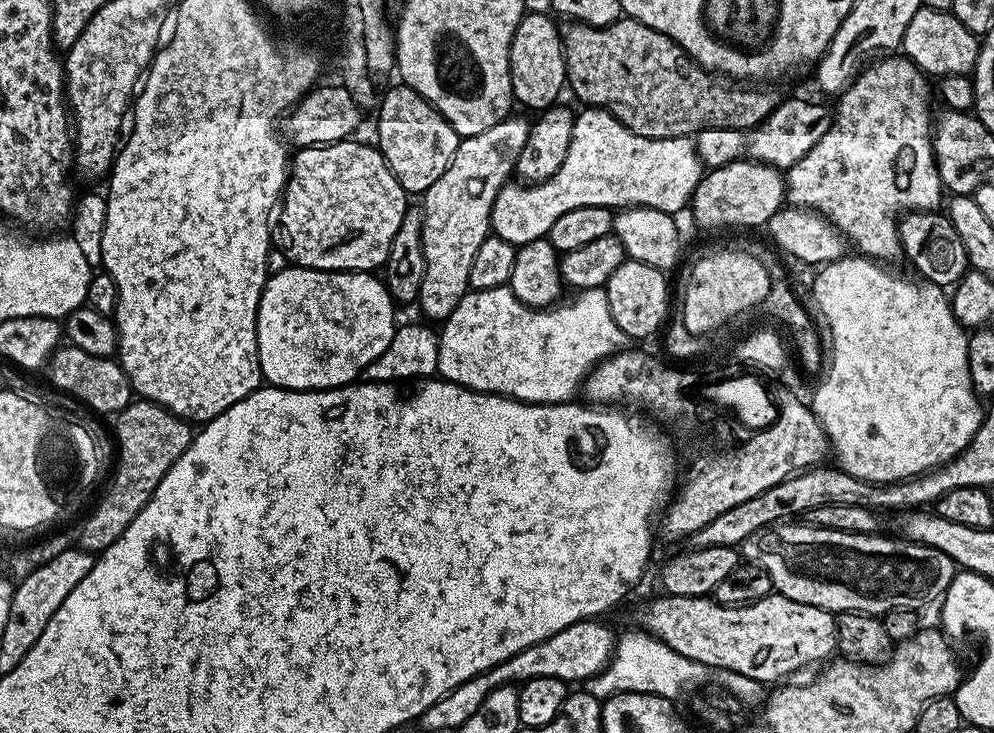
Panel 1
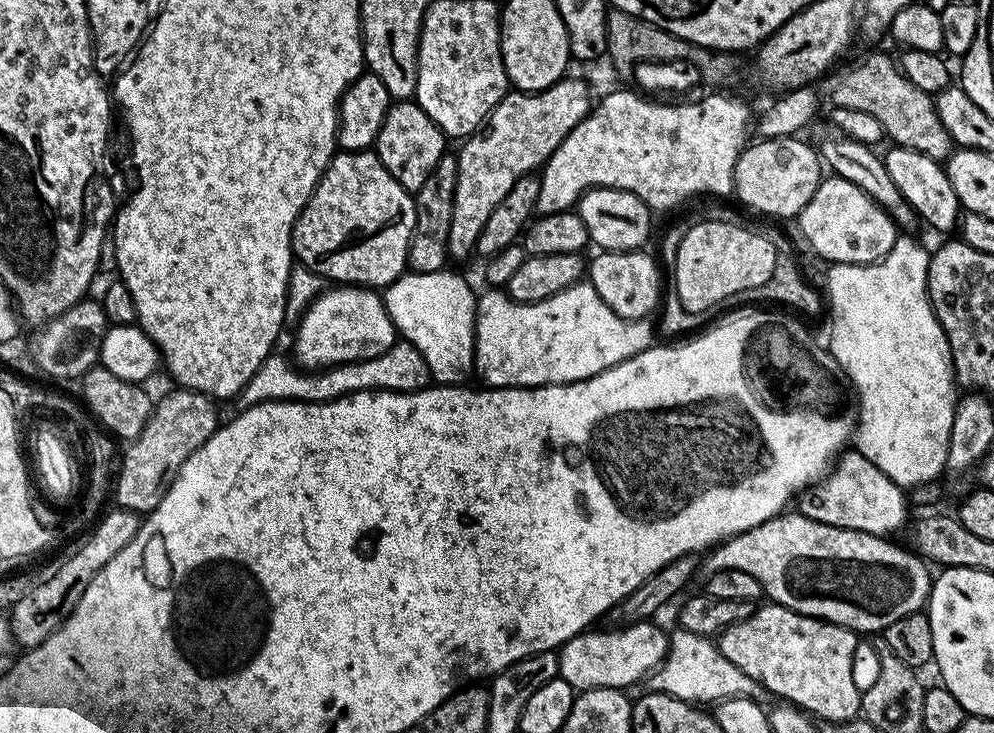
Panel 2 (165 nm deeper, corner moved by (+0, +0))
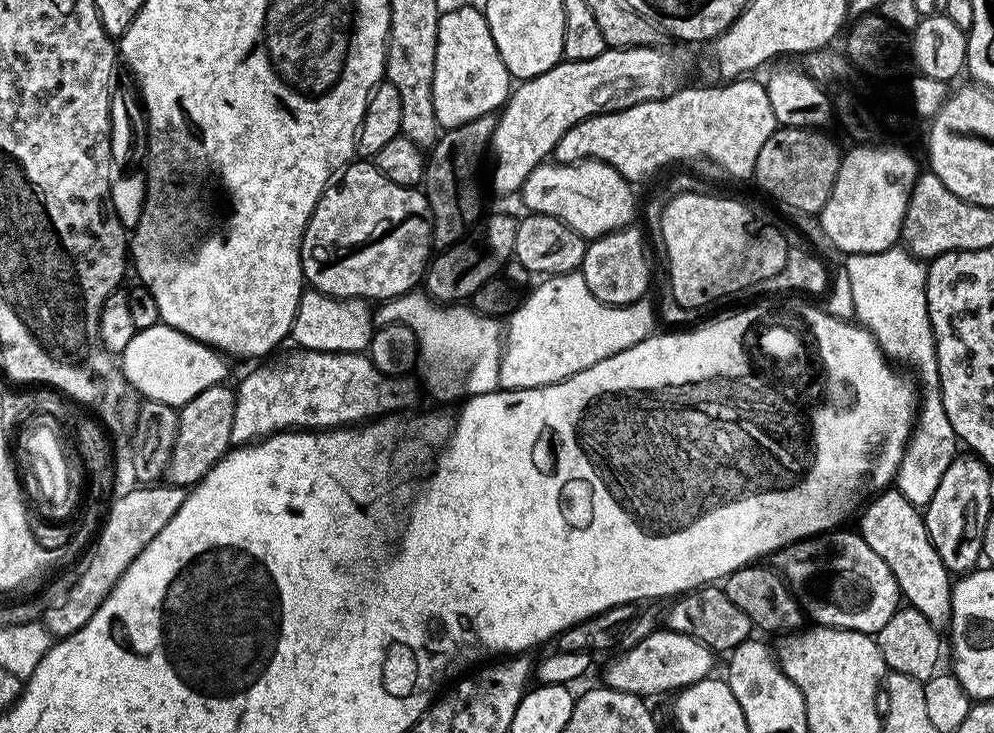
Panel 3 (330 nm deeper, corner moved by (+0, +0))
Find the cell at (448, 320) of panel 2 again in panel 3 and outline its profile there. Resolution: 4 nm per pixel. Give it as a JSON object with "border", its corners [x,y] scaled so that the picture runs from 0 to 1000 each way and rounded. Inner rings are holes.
{"border":[[[315,393],[307,394],[301,407],[300,423],[294,441],[292,454],[296,469],[301,475],[320,477],[321,480],[366,480],[371,476],[374,457],[378,442],[406,442],[419,458],[419,473],[421,476],[421,491],[427,497],[427,518],[431,529],[443,546],[447,548],[462,548],[481,538],[493,538],[503,529],[503,483],[505,479],[505,442],[499,434],[487,434],[484,442],[439,442],[440,411],[436,409],[427,396],[415,396],[397,404],[395,409],[385,411],[378,426],[378,439],[372,423],[373,416],[363,407],[342,408],[327,402]]]}

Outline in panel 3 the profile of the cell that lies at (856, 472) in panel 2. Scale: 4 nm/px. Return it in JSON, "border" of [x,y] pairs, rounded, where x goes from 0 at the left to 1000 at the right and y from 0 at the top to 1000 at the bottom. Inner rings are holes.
{"border":[[[890,668],[878,675],[873,689],[868,689],[864,700],[865,733],[895,772],[895,783],[905,801],[906,814],[912,828],[924,832],[941,857],[950,859],[958,844],[958,799],[959,787],[952,778],[948,761],[944,761],[944,750],[940,750],[940,739],[936,739],[936,729],[930,716],[927,694],[922,693],[907,674],[900,668]]]}

